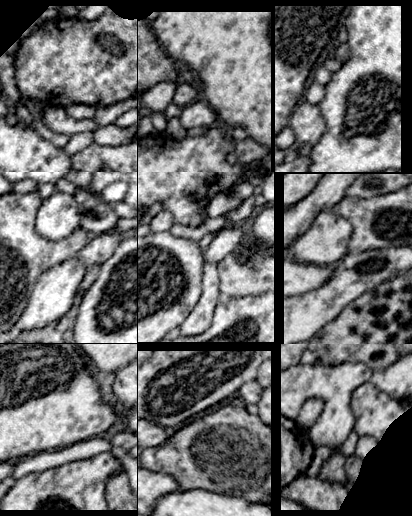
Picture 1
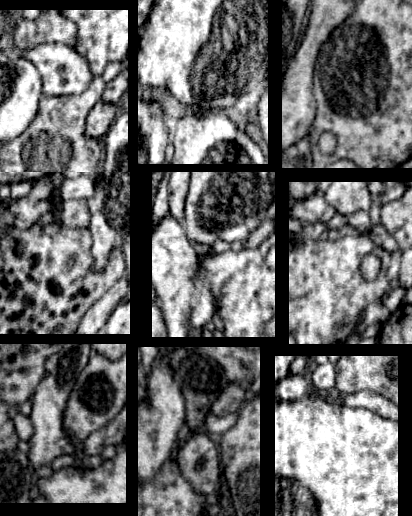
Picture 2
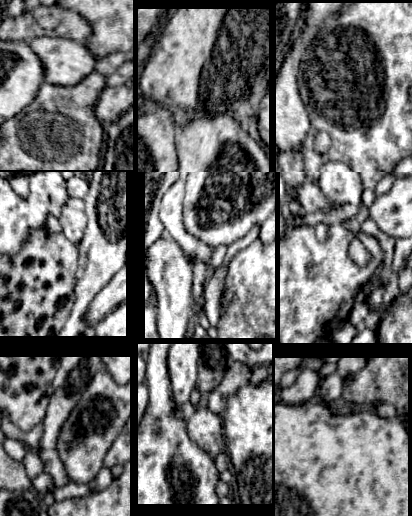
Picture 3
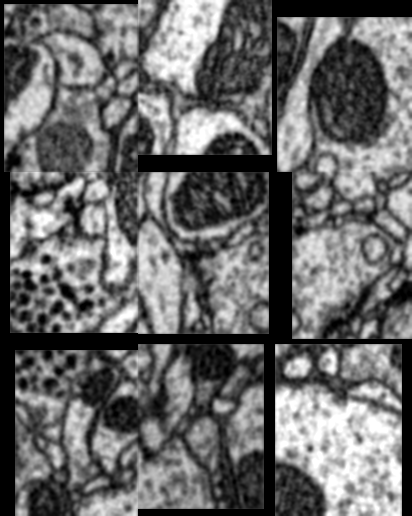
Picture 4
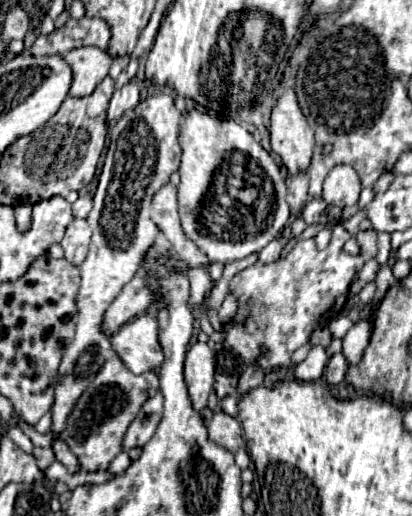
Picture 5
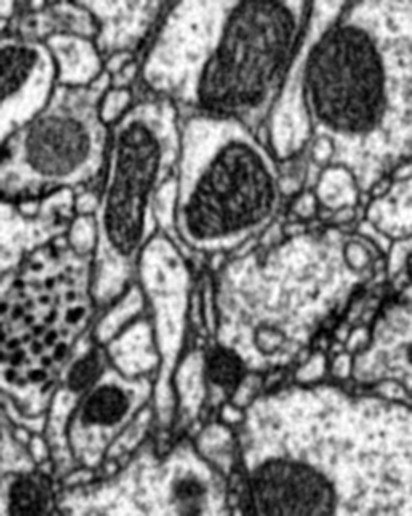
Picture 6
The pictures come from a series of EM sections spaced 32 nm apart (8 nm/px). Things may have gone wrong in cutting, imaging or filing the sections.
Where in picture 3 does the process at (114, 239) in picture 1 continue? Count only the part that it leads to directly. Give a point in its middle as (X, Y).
(290, 164)

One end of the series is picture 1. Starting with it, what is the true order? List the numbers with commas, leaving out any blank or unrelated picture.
1, 5, 3, 6, 4, 2

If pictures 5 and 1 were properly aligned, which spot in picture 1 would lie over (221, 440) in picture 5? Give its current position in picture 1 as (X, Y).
(321, 119)

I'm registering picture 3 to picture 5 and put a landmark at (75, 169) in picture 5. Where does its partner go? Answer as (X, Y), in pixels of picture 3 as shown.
(73, 154)

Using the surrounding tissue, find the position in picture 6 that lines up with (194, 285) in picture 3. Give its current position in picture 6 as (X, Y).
(193, 292)

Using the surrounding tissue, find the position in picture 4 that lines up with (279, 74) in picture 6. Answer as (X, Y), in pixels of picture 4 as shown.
(282, 93)

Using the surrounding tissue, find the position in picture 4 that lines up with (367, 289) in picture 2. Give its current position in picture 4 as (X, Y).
(372, 270)

